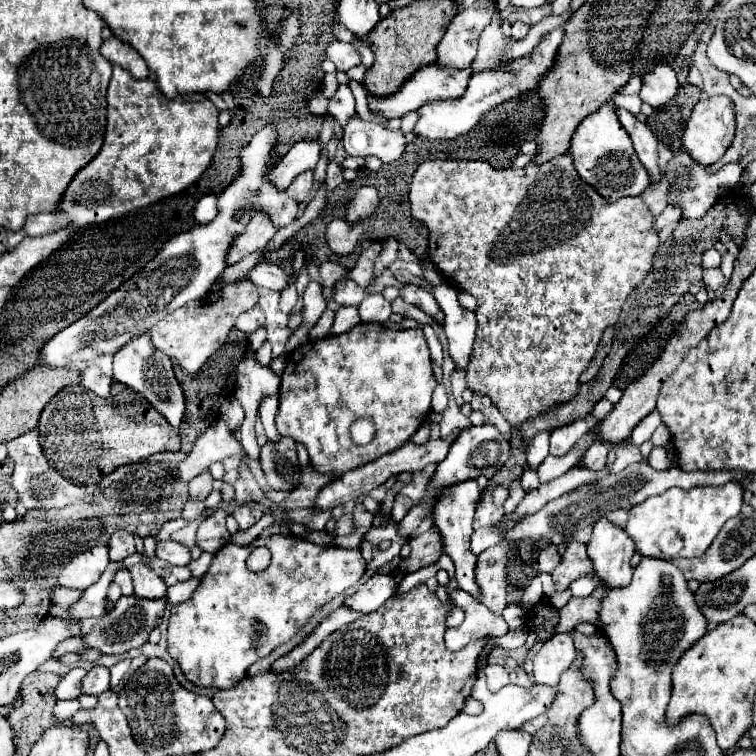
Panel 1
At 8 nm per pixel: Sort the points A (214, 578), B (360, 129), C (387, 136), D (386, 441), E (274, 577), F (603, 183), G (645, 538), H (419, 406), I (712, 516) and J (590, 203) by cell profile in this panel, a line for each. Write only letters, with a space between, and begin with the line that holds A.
A E
B C
D H
F
G I
J

